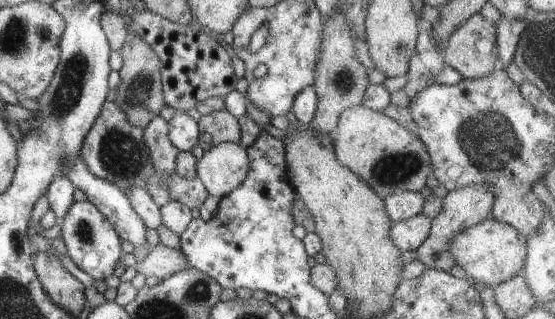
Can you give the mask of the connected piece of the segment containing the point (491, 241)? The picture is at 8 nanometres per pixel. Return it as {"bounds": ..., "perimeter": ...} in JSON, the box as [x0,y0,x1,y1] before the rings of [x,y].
{"bounds":[450,217,527,288],"perimeter":[[[489,217],[455,234],[450,245],[450,252],[455,258],[455,263],[466,271],[467,277],[475,279],[477,283],[496,288],[504,281],[509,281],[517,274],[523,273],[527,257],[527,242],[527,237],[520,234],[512,225]]]}

